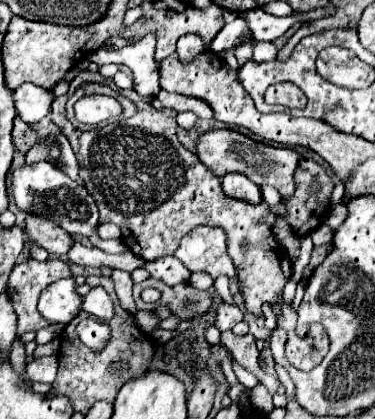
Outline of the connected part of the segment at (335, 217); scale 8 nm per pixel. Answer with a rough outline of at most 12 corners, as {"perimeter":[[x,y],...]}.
{"perimeter":[[338,204],[324,223],[335,231],[344,222],[347,206]]}

